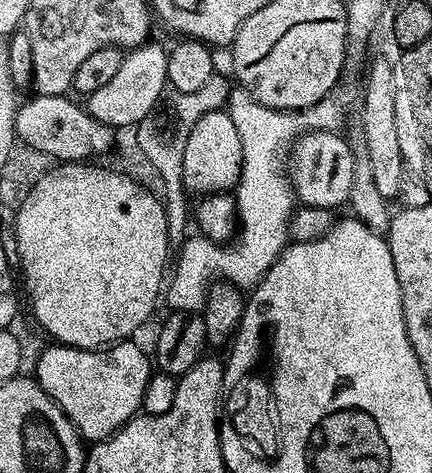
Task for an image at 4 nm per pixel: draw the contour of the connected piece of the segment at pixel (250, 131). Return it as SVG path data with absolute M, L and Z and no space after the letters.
M236 86L233 87L233 89L233 92L228 96L226 110L230 114L230 118L234 118L234 127L238 130L238 139L242 141L242 174L240 175L240 180L236 183L234 189L234 195L236 197L236 214L238 217L238 231L234 239L227 244L215 244L214 241L208 240L205 236L192 234L185 239L183 244L179 245L178 252L180 252L180 254L177 256L177 258L175 255L174 267L171 269L170 275L166 280L166 300L168 296L169 304L167 307L174 312L200 312L204 307L206 298L208 297L208 290L212 287L214 282L232 284L241 290L251 290L255 288L256 283L266 274L266 270L270 270L270 266L274 266L274 262L281 256L282 253L284 253L284 249L287 248L290 243L290 221L294 215L294 209L298 204L296 193L292 190L292 182L288 179L288 173L286 171L286 165L292 150L292 145L308 132L335 132L342 129L341 127L344 124L344 104L342 101L336 100L337 97L335 95L327 96L322 102L318 102L309 108L303 108L303 110L300 112L275 112L273 108L267 108L266 106L259 104L259 102L253 98L251 94L245 92L243 88Z

